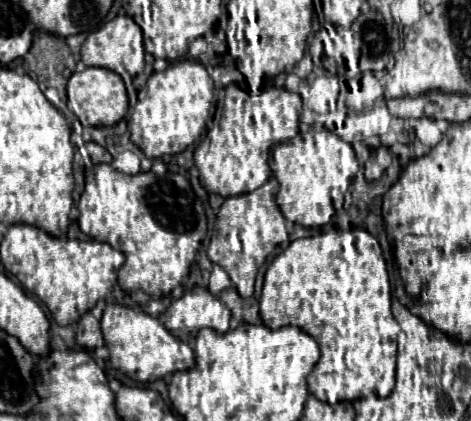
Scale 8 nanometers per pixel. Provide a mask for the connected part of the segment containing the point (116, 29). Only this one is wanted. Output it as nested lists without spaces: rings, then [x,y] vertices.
[[[116,16],[114,20],[106,22],[100,30],[92,32],[86,42],[80,48],[82,62],[86,66],[102,66],[114,72],[120,72],[126,68],[128,74],[134,78],[144,70],[144,46],[142,46],[142,32],[140,26],[130,16]]]

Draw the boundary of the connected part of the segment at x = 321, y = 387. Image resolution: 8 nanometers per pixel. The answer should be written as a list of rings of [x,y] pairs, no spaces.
[[[335,227],[310,238],[290,242],[268,266],[260,296],[260,317],[272,330],[298,324],[320,344],[320,360],[308,376],[308,390],[322,402],[358,400],[364,396],[388,396],[396,382],[398,322],[392,316],[392,295],[386,262],[378,240],[364,228],[342,231]]]

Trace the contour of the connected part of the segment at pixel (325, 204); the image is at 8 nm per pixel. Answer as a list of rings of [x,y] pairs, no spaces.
[[[302,123],[296,138],[278,144],[272,152],[272,174],[280,182],[280,190],[276,194],[276,202],[286,216],[286,220],[302,224],[302,226],[324,226],[336,214],[334,204],[344,204],[344,195],[351,183],[351,177],[358,171],[359,165],[354,156],[354,162],[320,162],[316,156],[316,146],[312,138],[316,134],[334,134],[322,132],[327,130],[320,124],[308,125]]]

